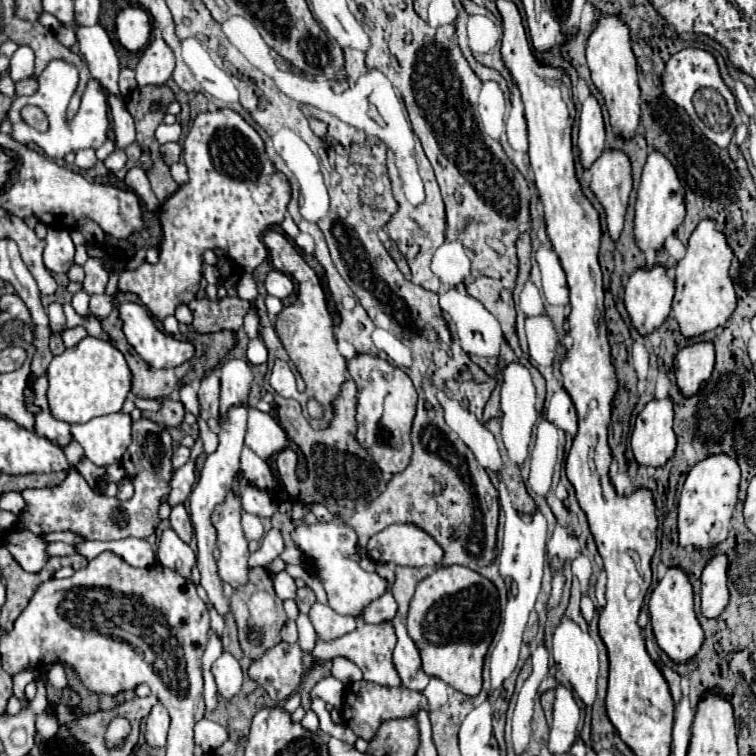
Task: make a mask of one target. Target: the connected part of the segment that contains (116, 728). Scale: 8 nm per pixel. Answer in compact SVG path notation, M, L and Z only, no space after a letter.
M117 717L108 725L105 739L108 747L116 747L126 740L131 731L131 725L127 719Z

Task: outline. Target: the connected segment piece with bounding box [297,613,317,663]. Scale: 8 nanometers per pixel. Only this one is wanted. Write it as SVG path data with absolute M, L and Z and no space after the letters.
M299 613L299 617L297 617L297 627L299 627L299 645L301 645L301 649L307 653L305 661L311 663L309 651L311 651L313 645L315 645L317 633L315 633L315 629L313 629L313 625L311 625L311 621L309 621L309 617L307 617L305 613Z

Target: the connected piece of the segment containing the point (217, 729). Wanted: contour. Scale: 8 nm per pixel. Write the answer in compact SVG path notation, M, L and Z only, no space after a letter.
M201 719L195 725L195 745L203 747L205 753L221 747L227 741L227 729L211 719Z

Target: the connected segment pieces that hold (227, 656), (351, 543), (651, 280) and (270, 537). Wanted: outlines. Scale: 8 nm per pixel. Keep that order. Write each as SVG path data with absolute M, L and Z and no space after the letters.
M223 651L223 655L213 663L211 671L215 675L219 693L225 699L231 699L231 697L235 697L239 693L241 683L243 683L243 671L241 671L239 661L231 653Z
M333 515L331 521L317 521L313 525L299 523L291 531L291 539L305 555L315 577L323 583L327 601L337 613L359 617L363 607L367 607L373 599L387 593L385 579L381 579L377 573L363 571L361 565L355 559L351 559L357 553L357 533L339 515Z
M663 267L637 269L629 277L629 283L625 285L625 309L631 317L633 327L639 331L639 335L653 333L655 329L659 329L665 323L665 319L669 317L669 311L671 311L673 293L675 293L675 283L669 281L667 271Z
M271 529L265 533L259 551L255 551L249 557L249 567L267 567L275 557L279 557L283 553L283 535L279 529Z

